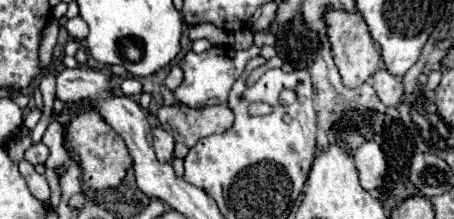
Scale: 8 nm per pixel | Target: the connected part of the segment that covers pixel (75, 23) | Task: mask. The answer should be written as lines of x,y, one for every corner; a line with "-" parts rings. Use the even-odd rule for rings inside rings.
82,17
68,19
64,27
66,27
68,35
70,35
74,41
80,41
80,39
84,39
84,37
87,37
88,35
88,25
84,23
84,19
82,19

